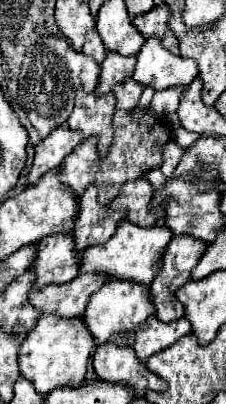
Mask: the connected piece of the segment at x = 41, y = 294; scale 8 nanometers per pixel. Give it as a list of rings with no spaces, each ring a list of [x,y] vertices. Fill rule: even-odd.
[[[85,274],[85,278],[75,278],[67,286],[47,286],[47,290],[31,290],[29,302],[43,314],[57,314],[61,318],[77,318],[87,306],[87,298],[103,286],[107,278],[95,278],[95,274]]]

